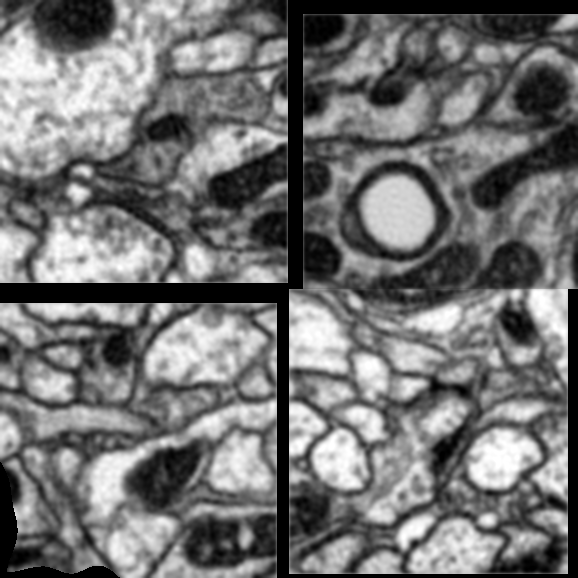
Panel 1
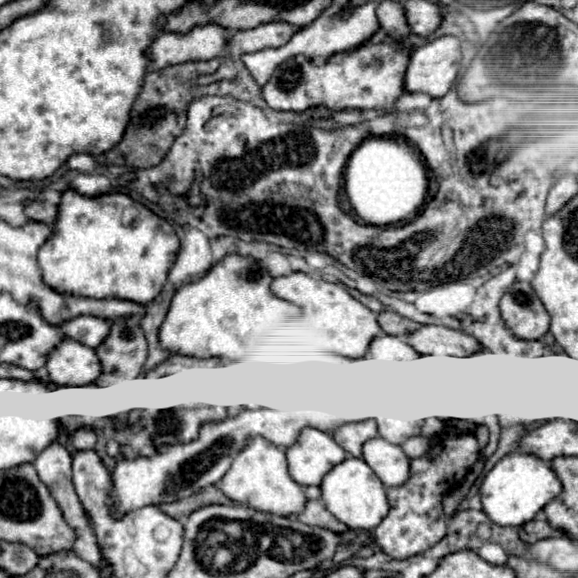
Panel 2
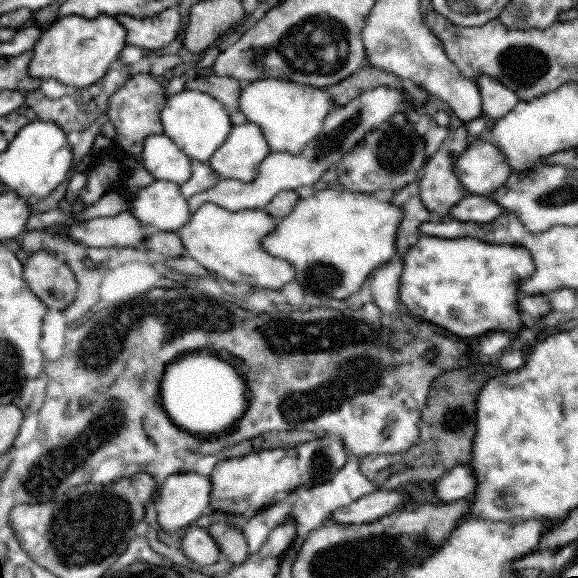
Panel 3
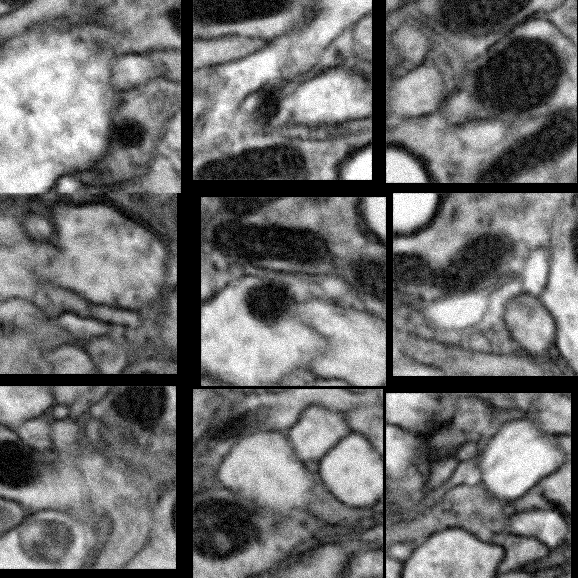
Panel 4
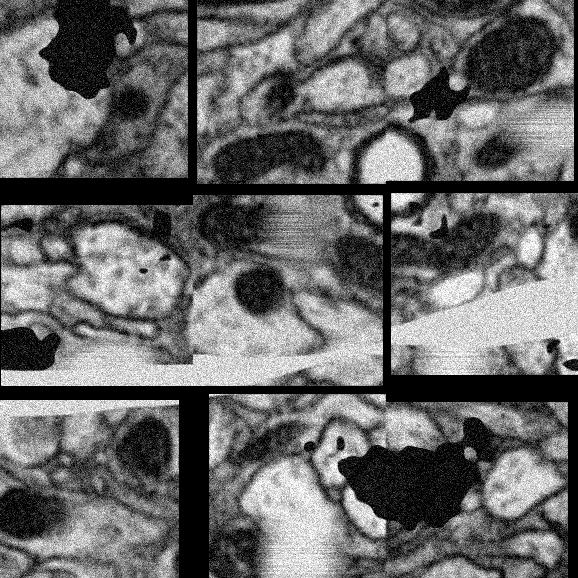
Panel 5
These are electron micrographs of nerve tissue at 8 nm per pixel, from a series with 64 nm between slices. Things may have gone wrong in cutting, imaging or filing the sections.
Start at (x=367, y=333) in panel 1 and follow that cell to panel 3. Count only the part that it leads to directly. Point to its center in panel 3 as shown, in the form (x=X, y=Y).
(x=169, y=244)

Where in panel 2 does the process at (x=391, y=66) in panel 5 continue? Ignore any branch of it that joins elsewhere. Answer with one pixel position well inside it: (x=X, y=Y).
(x=433, y=69)

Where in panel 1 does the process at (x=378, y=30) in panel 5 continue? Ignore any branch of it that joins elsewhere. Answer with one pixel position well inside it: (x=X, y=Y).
(x=420, y=43)

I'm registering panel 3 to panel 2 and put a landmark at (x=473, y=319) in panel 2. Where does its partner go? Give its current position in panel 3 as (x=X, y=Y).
(x=98, y=264)

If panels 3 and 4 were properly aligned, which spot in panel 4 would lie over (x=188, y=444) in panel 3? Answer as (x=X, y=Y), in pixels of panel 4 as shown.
(x=411, y=141)

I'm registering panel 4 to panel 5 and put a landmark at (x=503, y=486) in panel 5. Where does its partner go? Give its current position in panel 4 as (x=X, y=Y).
(x=504, y=461)

